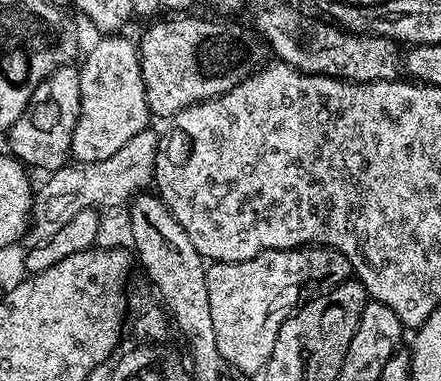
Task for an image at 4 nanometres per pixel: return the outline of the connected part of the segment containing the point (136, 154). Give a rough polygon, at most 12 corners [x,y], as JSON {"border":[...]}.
{"border":[[139,131],[101,161],[68,163],[34,190],[29,245],[77,213],[153,183],[161,144]]}

